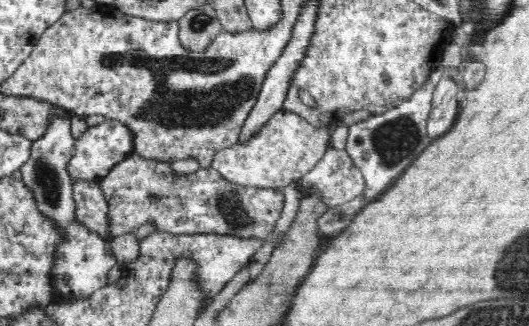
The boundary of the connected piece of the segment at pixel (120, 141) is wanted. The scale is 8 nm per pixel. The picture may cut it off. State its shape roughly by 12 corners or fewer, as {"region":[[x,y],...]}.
{"region":[[108,120],[72,142],[71,176],[92,180],[126,160],[132,136]]}

